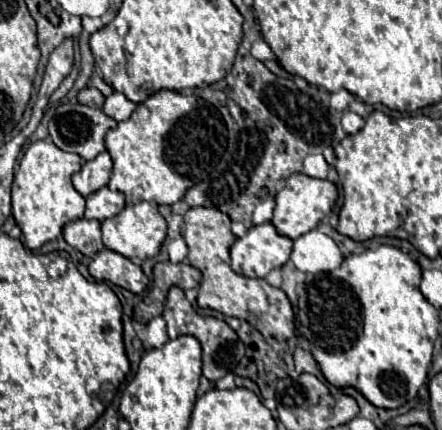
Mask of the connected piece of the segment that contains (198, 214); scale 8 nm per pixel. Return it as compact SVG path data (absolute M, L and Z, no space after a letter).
M190 207L184 215L184 241L188 245L188 263L202 273L202 281L198 287L198 307L208 307L220 311L222 315L244 319L254 325L264 337L274 337L276 341L286 341L294 337L294 313L286 293L268 285L264 279L252 281L230 269L230 245L234 243L234 239L236 237L230 231L228 215L220 213L218 209Z

